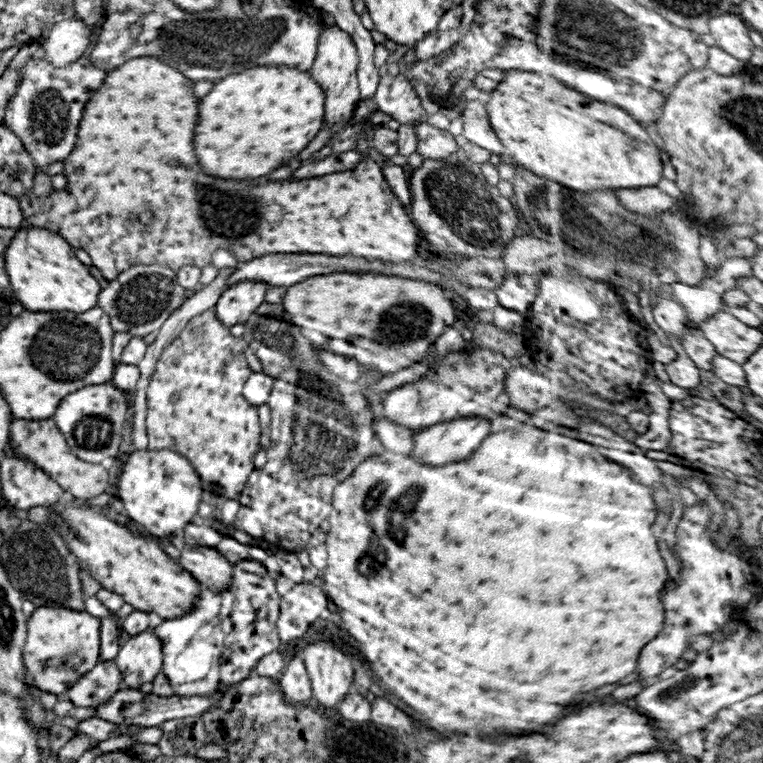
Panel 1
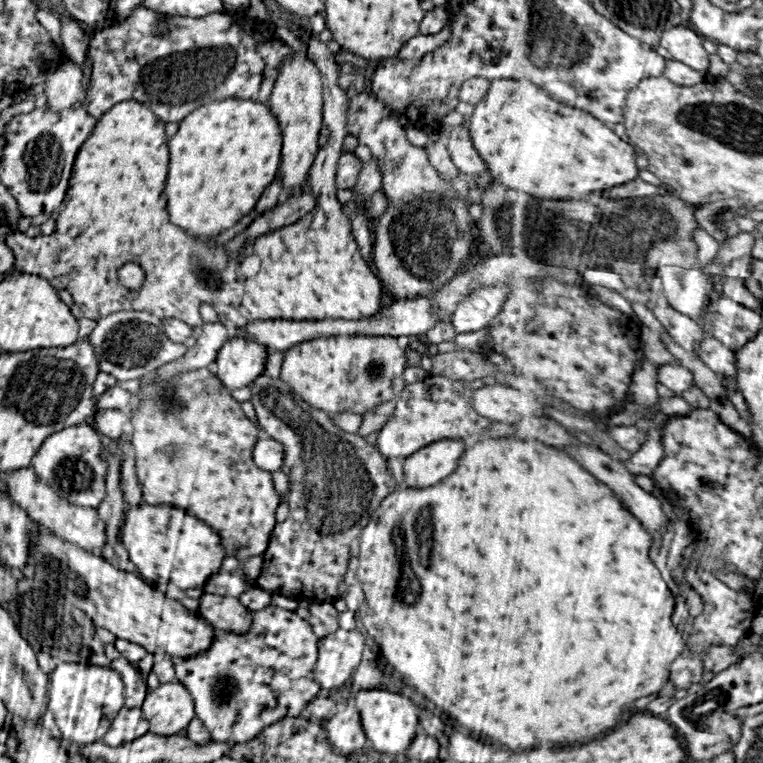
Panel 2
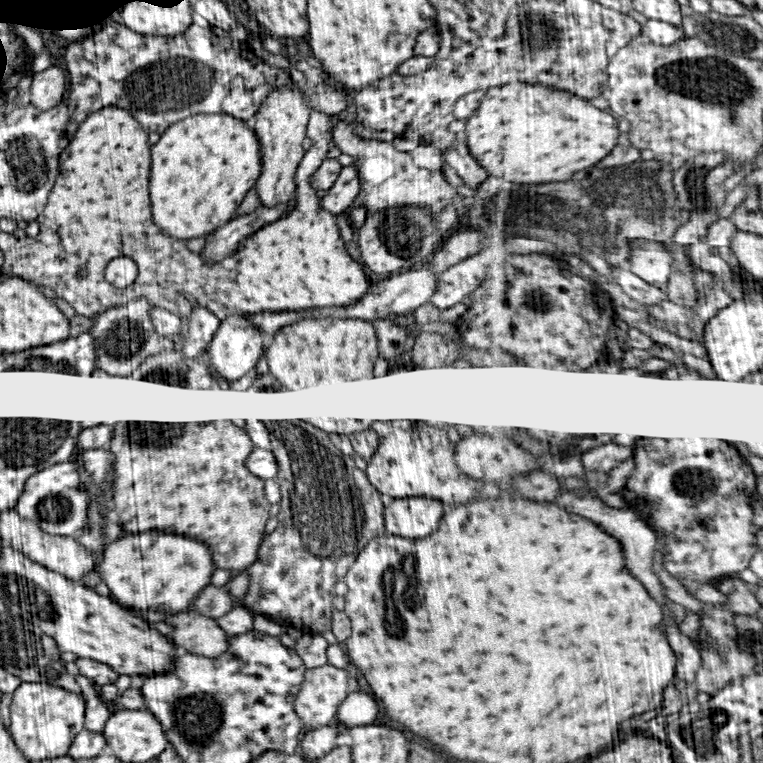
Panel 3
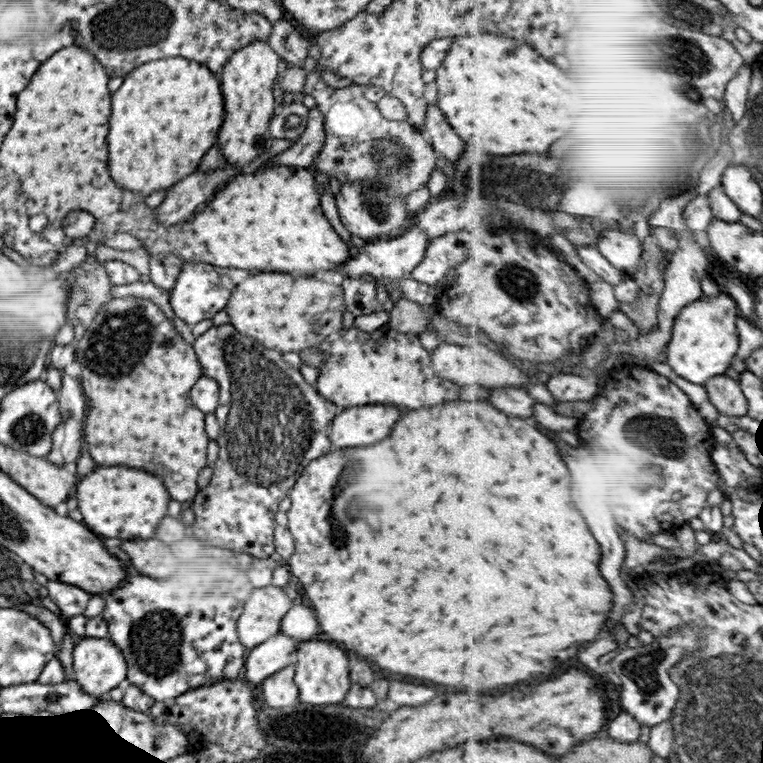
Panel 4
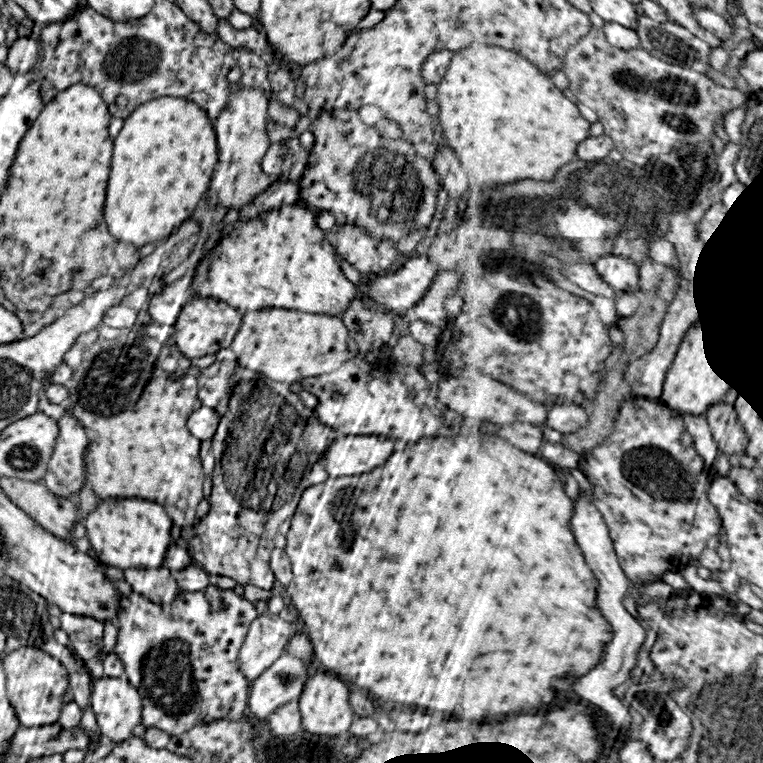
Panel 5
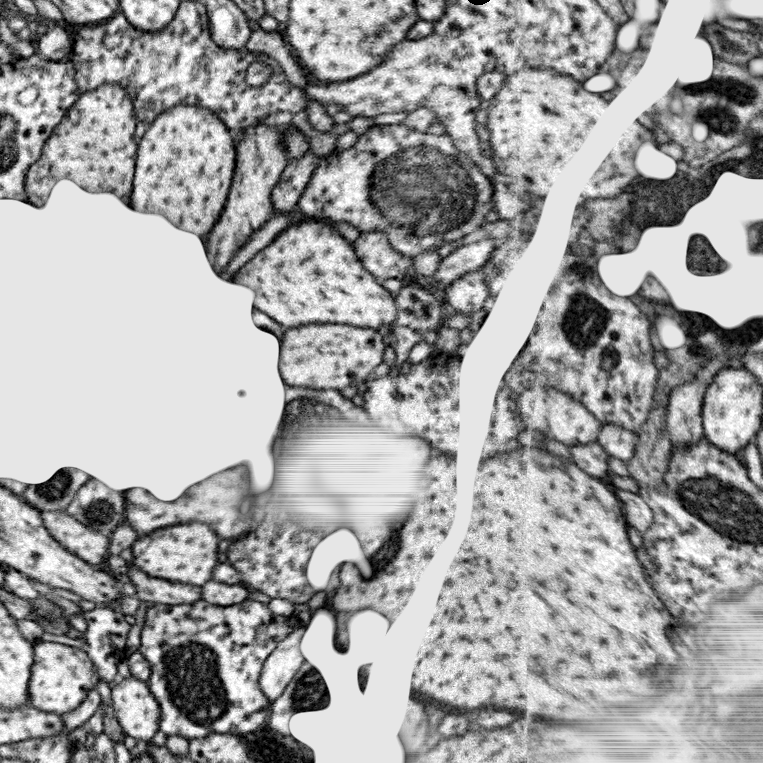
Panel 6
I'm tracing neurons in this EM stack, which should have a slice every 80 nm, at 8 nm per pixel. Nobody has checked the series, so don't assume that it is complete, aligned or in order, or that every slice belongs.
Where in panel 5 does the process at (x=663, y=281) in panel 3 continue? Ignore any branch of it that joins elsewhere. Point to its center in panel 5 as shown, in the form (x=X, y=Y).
(x=623, y=273)

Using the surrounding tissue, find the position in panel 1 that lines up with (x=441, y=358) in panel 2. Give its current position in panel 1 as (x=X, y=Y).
(x=486, y=329)

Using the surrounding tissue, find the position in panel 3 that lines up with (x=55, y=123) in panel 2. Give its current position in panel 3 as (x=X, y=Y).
(x=37, y=129)

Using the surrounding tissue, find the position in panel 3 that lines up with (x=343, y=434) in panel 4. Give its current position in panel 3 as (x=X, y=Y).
(x=393, y=523)

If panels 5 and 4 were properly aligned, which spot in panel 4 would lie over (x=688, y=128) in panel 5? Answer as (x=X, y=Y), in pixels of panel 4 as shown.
(x=688, y=94)

